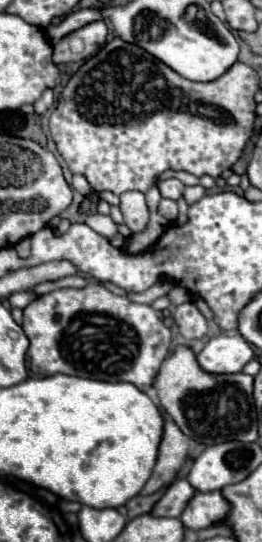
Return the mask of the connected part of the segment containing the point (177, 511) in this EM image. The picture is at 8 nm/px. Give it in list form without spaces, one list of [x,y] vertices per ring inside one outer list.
[[[176,478],[168,486],[164,496],[154,504],[150,514],[152,516],[164,516],[164,518],[178,518],[194,492],[196,490],[190,486],[190,482],[186,478]]]

